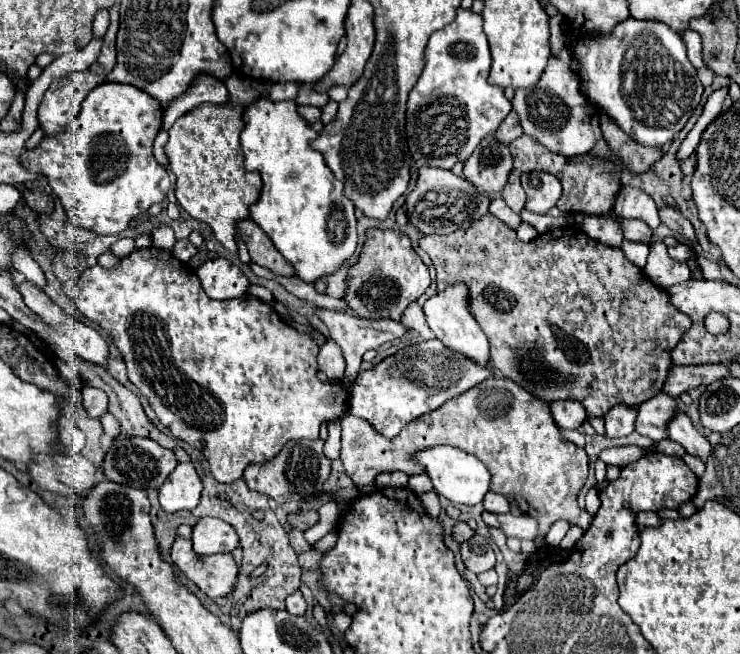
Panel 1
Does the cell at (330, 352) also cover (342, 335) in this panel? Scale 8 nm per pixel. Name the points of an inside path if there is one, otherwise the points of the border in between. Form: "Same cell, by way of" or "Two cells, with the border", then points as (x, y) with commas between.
Two cells, with the border (328, 338), (334, 340), (342, 349), (344, 360), (346, 361), (344, 377)

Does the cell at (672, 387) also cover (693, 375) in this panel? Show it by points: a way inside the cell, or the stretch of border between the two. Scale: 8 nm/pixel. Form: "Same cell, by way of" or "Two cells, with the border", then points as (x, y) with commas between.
Same cell, by way of (684, 386)

